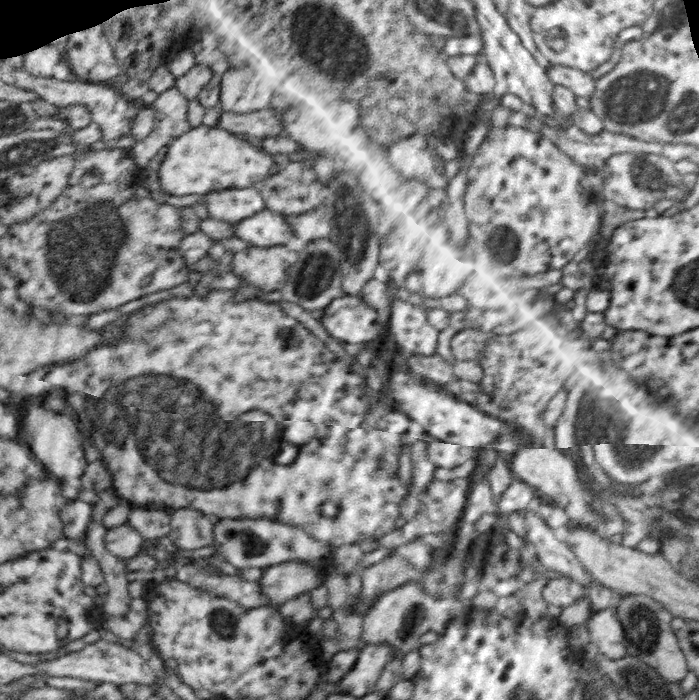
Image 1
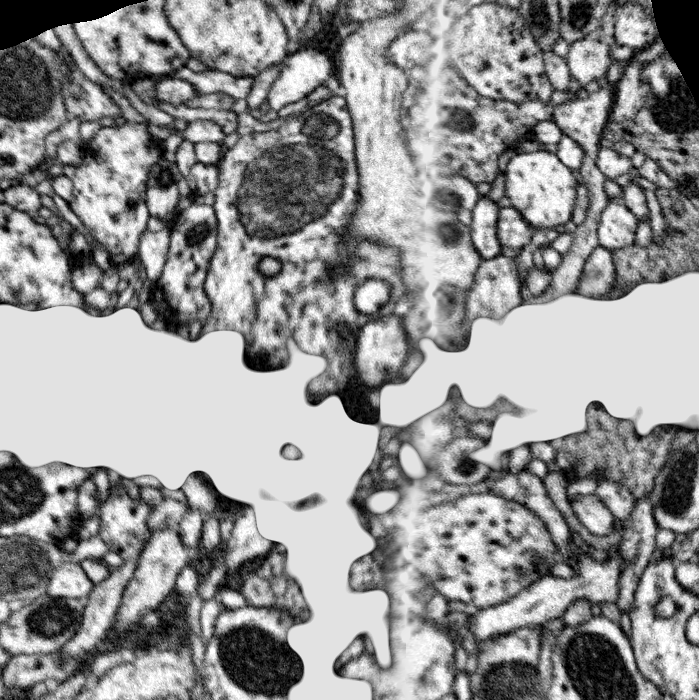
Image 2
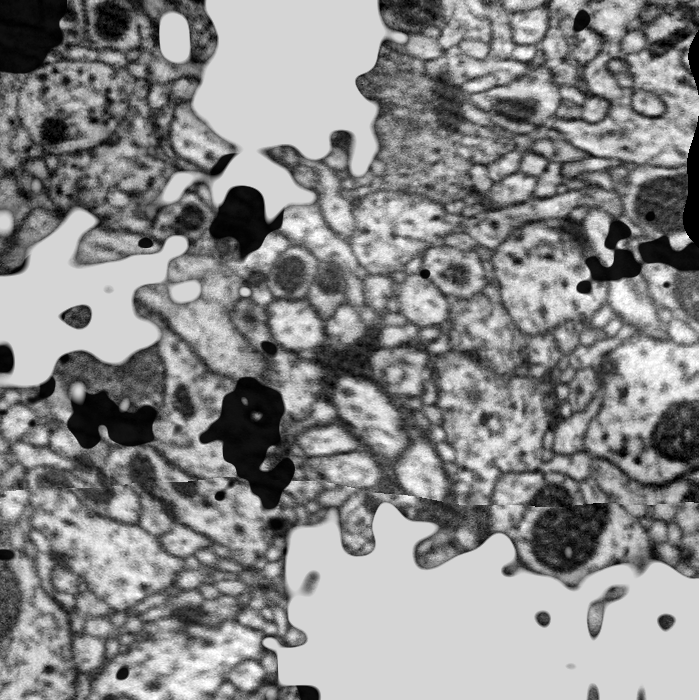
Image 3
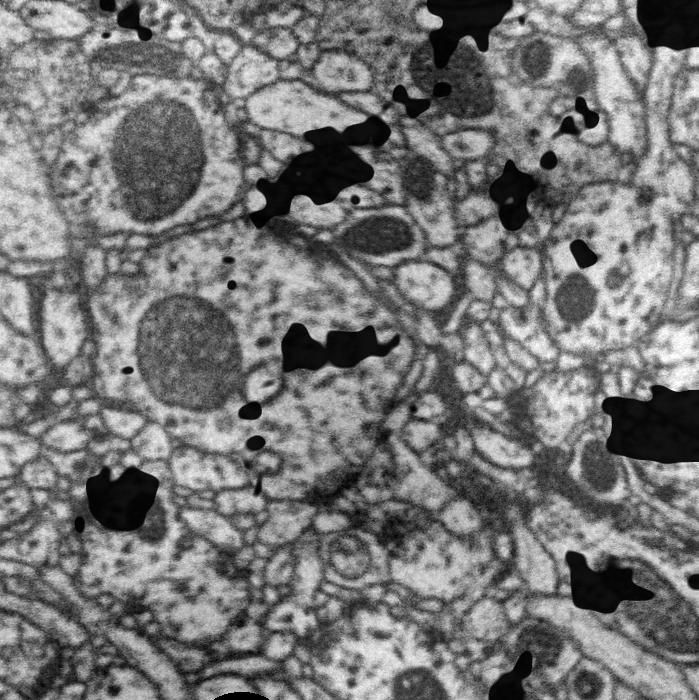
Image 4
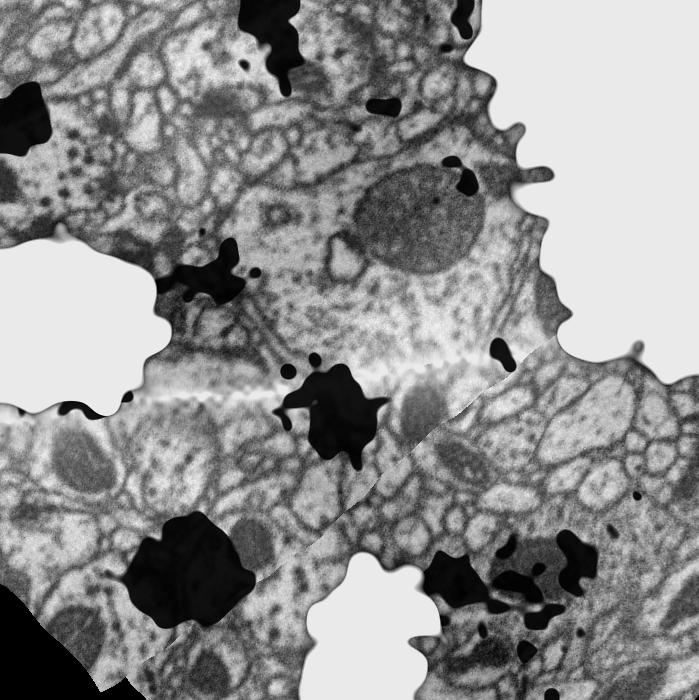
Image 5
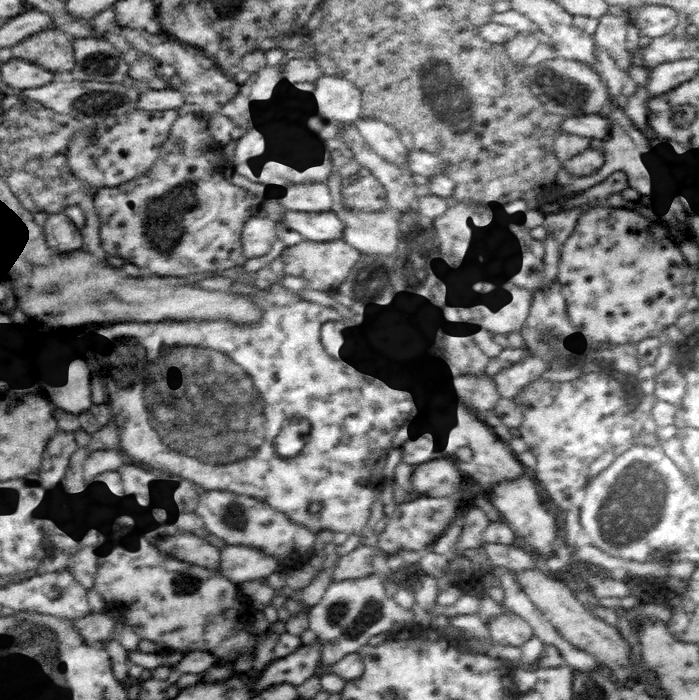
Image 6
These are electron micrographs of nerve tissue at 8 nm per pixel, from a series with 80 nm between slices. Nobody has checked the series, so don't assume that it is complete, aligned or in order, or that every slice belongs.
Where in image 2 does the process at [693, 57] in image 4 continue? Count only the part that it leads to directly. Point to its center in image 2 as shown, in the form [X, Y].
[690, 574]

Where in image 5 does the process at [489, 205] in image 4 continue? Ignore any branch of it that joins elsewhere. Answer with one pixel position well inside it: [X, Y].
[407, 499]

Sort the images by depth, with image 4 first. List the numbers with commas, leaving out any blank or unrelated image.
4, 5, 1, 6, 2, 3

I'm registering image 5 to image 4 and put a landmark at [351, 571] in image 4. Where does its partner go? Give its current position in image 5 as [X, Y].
[141, 198]

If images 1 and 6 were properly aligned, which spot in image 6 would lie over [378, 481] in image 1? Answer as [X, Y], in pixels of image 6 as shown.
[364, 487]

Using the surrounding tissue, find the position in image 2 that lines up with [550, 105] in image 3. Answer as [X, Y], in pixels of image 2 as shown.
[687, 528]

